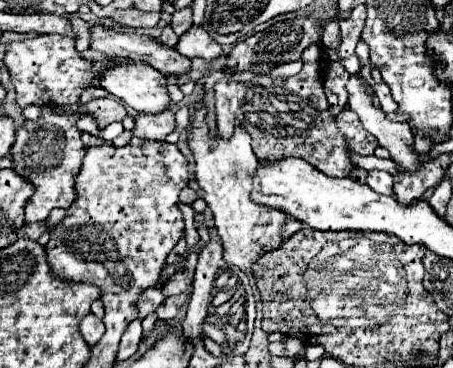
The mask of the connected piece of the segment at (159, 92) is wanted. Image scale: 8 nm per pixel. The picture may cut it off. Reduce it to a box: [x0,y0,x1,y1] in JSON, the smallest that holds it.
[99,63,173,115]

